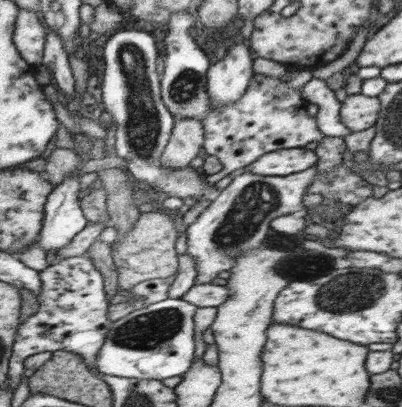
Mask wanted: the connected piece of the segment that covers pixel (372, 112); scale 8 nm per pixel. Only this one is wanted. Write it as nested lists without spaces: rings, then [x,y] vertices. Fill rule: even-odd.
[[[350,94],[341,102],[339,117],[352,133],[360,132],[375,126],[381,109],[377,97],[370,98],[364,94]]]

